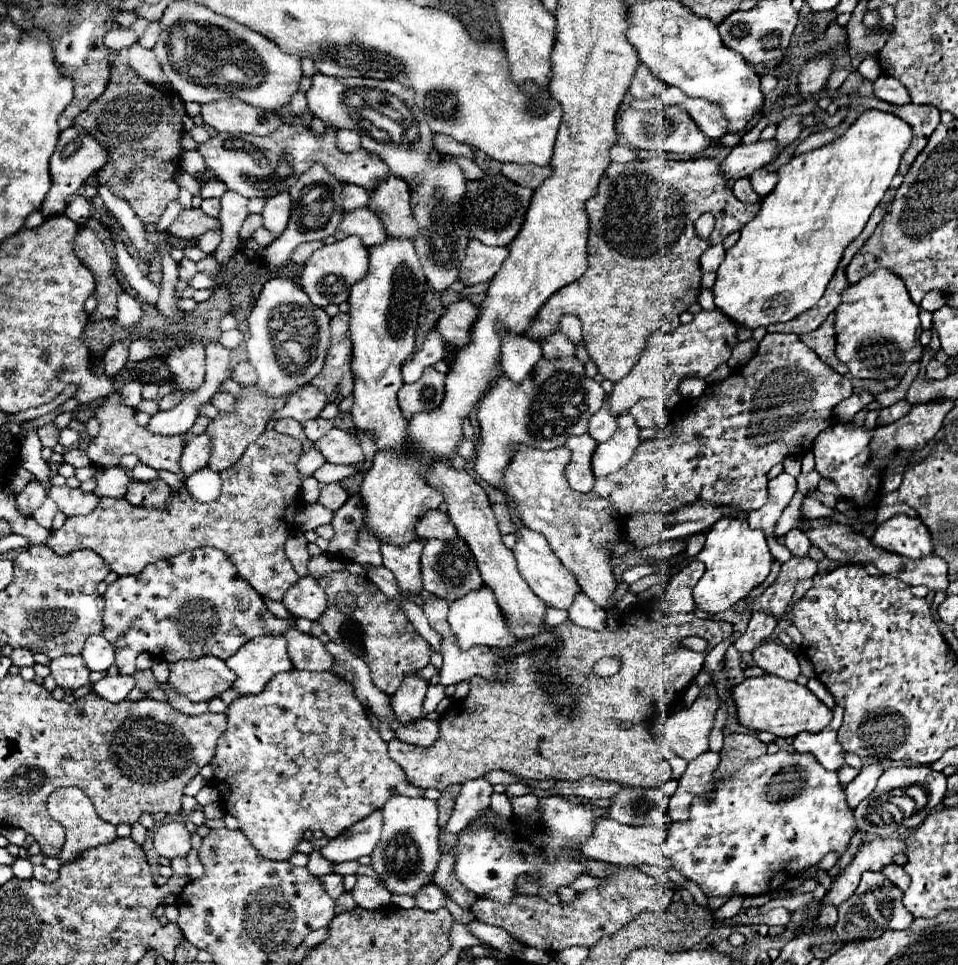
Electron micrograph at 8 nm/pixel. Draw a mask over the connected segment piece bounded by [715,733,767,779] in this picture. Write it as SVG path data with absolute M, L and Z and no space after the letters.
M747 733L725 735L723 751L719 753L721 763L715 771L715 779L727 777L727 771L737 771L741 765L755 759L757 755L763 755L765 751L767 751L767 745L759 739L755 739L753 735L747 735Z

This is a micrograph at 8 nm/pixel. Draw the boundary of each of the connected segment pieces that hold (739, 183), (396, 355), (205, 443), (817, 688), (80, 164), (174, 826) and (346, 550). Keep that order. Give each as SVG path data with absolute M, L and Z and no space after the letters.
M737 179L735 185L733 185L733 193L739 201L751 201L751 203L757 203L761 197L749 187L749 179Z
M389 237L383 245L369 249L369 271L367 275L351 287L349 297L349 317L351 317L351 343L353 343L353 361L351 361L351 373L353 373L353 423L361 431L375 431L377 437L377 449L389 449L397 447L401 449L405 443L405 417L399 411L397 405L397 391L401 389L401 365L413 355L415 349L415 327L419 317L419 305L423 301L427 289L427 279L421 267L421 261L415 253L415 247L409 239L393 239Z
M207 433L197 435L197 437L183 449L183 455L181 455L181 475L183 475L185 479L207 465L209 449L211 449L211 443L209 443Z
M816 677L809 679L807 685L809 690L811 690L816 697L824 704L826 704L829 709L833 709L835 707L835 701L831 693L828 689L817 679Z
M69 127L65 131L61 131L59 135L59 143L57 149L51 157L51 189L41 205L41 213L43 217L51 217L51 215L61 215L67 209L69 197L77 193L77 189L93 175L99 171L99 167L107 161L107 153L105 149L83 129L75 129Z
M179 821L165 823L157 827L157 831L153 833L153 845L161 857L167 857L167 859L185 857L191 849L191 835L185 823L179 823Z
M359 495L347 499L347 503L333 515L331 521L335 535L329 541L329 555L335 559L361 563L363 567L381 567L379 539L365 525L365 505Z

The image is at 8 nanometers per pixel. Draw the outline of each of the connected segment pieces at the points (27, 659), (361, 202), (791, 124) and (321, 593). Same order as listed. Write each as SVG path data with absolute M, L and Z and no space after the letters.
M15 649L15 651L13 651L13 655L11 655L11 661L13 661L13 665L17 665L17 667L35 665L33 653L29 653L27 649Z
M345 185L345 191L343 191L343 209L345 211L355 211L355 209L361 209L361 207L367 207L369 205L369 195L365 189L357 187L357 185Z
M799 115L787 117L787 119L783 119L783 121L777 125L777 135L775 135L775 139L779 141L781 147L787 147L789 143L793 143L793 141L799 137L801 129L803 129L803 127L801 127L801 123L799 123Z
M299 577L295 585L283 597L283 605L291 611L293 617L305 617L309 621L317 621L327 607L325 589L313 577Z

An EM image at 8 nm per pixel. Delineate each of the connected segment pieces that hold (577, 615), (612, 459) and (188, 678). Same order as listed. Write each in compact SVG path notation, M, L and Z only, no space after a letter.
M577 593L577 599L569 607L569 619L587 629L603 629L607 625L607 611L597 607L585 593Z
M623 413L617 419L619 427L615 431L615 435L605 441L599 443L593 455L593 473L595 477L605 477L613 471L619 471L621 467L625 467L625 463L629 463L629 459L635 455L635 449L639 447L641 439L639 439L639 427L633 419L633 415Z
M219 657L185 659L169 665L169 685L191 701L209 701L231 687L235 673Z

